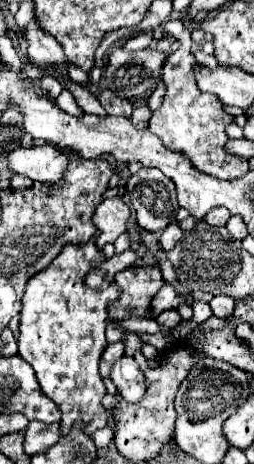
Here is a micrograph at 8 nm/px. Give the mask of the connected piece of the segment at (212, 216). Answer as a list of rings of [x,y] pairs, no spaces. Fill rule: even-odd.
[[[219,207],[219,209],[213,209],[213,211],[209,211],[205,215],[205,223],[211,225],[211,227],[219,227],[219,225],[225,225],[229,221],[229,217],[231,217],[229,211],[225,211],[223,207]]]

